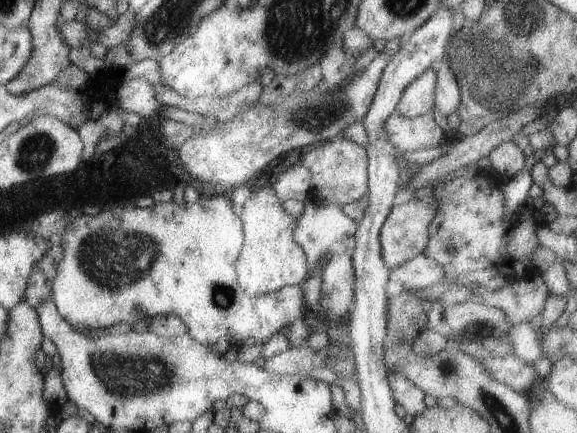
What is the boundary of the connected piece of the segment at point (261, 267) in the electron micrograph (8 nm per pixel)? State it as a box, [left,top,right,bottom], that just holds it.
[234,183,309,296]

